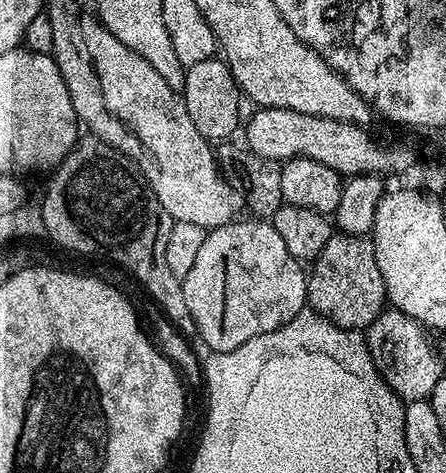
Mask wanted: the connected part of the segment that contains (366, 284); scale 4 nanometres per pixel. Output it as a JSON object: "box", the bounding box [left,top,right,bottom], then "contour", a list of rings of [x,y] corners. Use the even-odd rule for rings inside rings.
{"box":[307,231,388,330],"contour":[[[341,231],[333,232],[330,243],[326,243],[322,255],[316,257],[307,278],[307,308],[313,313],[322,315],[327,321],[333,321],[335,325],[343,329],[367,330],[368,325],[374,323],[374,319],[378,319],[378,315],[383,313],[386,308],[388,292],[384,286],[382,271],[378,271],[376,246],[367,236],[356,236]]]}

